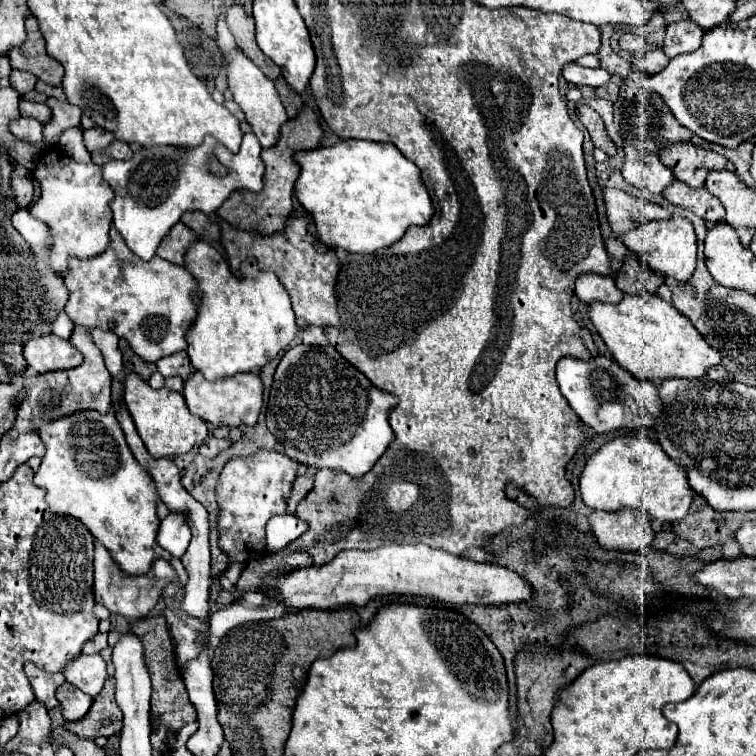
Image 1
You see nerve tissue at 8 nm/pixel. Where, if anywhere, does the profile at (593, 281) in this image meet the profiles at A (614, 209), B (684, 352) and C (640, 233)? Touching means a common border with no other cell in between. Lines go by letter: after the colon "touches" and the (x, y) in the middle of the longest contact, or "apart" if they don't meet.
A: apart
B: touches (607, 302)
C: apart

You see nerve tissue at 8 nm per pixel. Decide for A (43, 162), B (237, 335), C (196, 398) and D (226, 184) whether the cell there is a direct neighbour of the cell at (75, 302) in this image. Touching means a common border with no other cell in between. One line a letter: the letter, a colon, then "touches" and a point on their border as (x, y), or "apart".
A: touches (92, 257)
B: touches (196, 303)
C: apart
D: touches (128, 247)

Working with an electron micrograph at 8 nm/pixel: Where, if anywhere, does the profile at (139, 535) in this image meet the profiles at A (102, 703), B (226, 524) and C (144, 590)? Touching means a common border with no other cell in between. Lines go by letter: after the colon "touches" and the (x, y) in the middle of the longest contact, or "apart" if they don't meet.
A: apart
B: apart
C: touches (122, 569)

